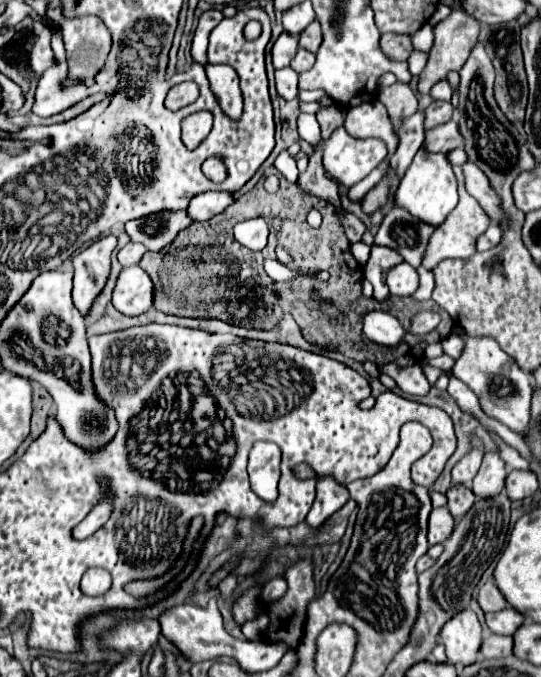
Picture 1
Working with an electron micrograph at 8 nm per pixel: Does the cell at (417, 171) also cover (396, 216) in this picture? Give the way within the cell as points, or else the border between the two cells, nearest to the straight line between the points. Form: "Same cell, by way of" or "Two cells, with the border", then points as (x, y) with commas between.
Two cells, with the border (394, 190), (396, 202), (400, 206), (408, 210), (413, 217), (436, 227)

